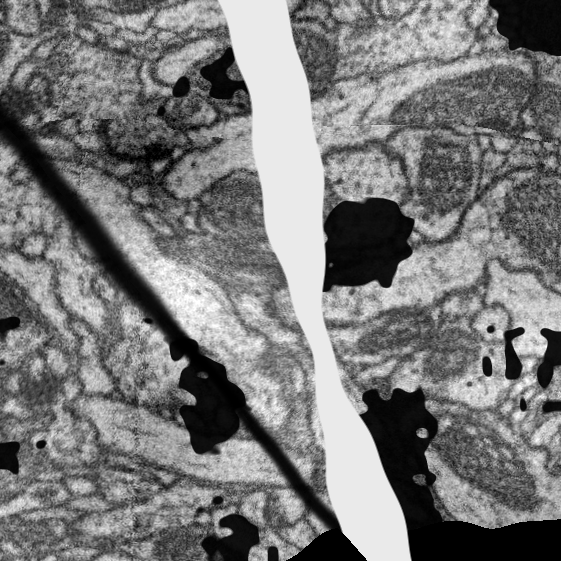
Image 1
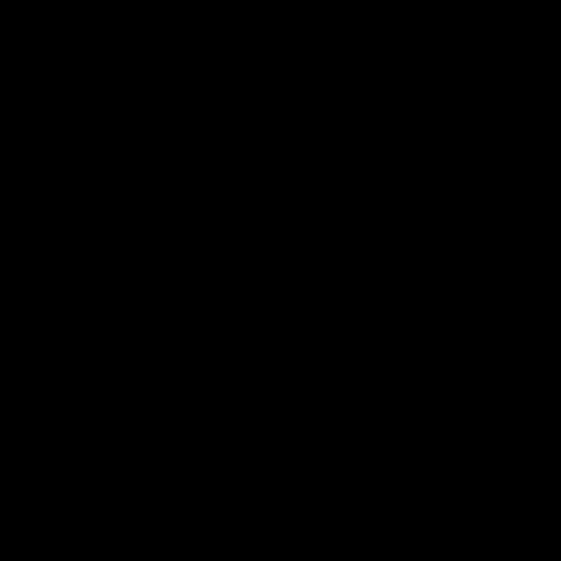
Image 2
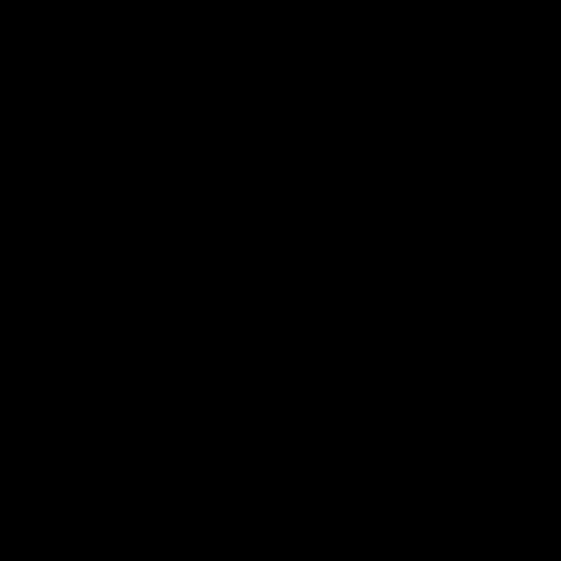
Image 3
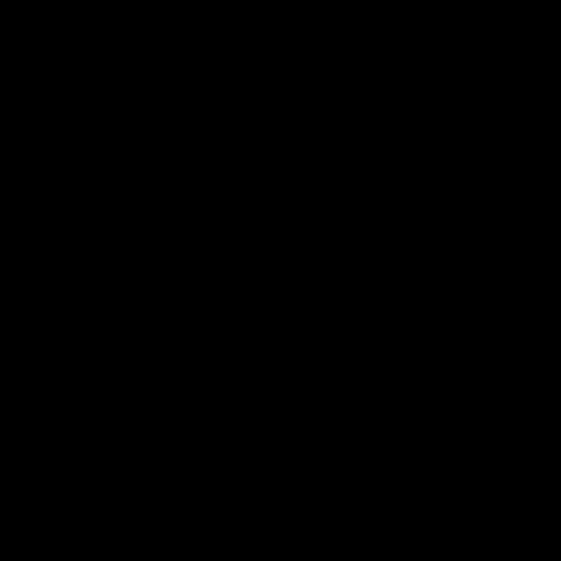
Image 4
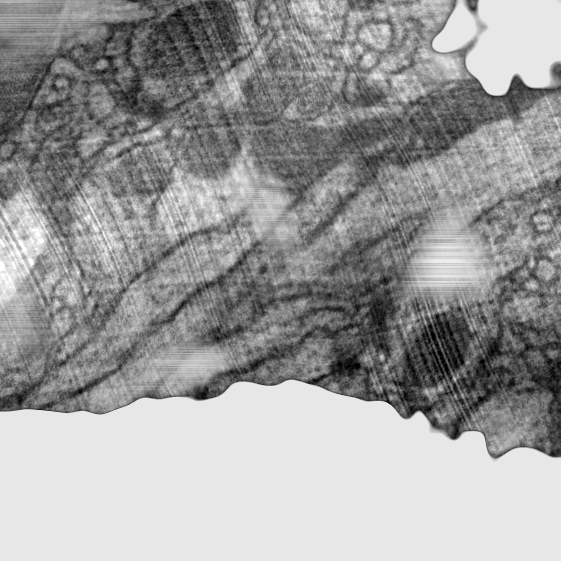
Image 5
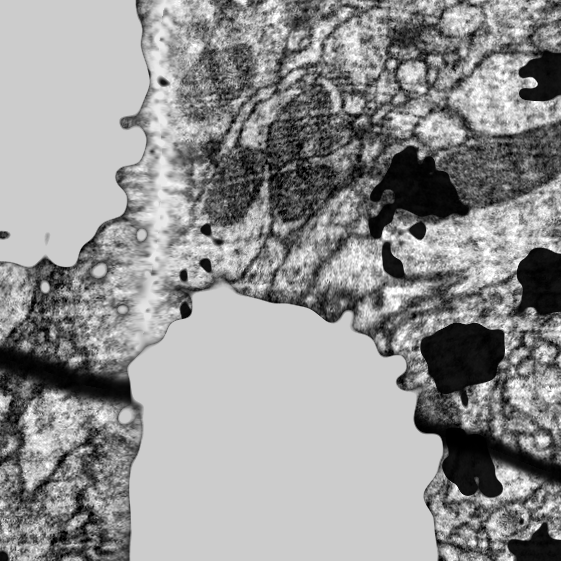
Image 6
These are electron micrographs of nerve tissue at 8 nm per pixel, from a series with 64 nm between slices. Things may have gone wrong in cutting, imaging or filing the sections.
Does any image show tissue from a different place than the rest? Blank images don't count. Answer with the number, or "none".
1

